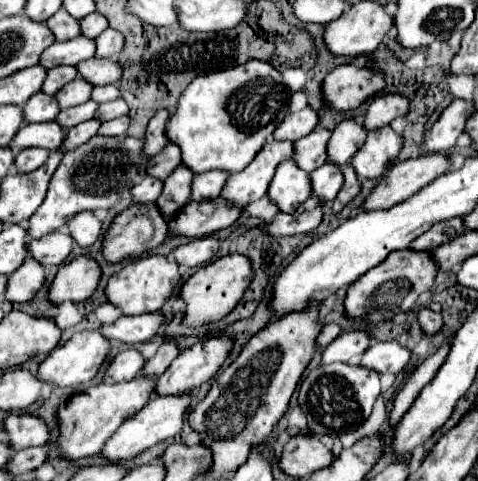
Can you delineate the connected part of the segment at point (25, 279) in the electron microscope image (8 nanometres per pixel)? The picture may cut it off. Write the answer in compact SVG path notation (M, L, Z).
M28 257L22 263L22 267L18 267L8 277L8 291L4 297L12 303L26 303L40 291L42 285L44 285L44 267L36 263L36 259Z

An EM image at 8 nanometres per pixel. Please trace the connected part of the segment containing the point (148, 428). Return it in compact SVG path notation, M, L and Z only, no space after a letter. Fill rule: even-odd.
M154 393L152 399L142 407L142 411L138 411L132 419L128 419L114 435L112 439L108 439L108 443L104 445L102 453L104 457L108 457L108 461L120 461L120 459L130 459L136 457L138 453L146 451L148 447L172 439L176 433L182 431L184 421L182 417L188 413L190 403L192 403L194 395L192 393L182 393L182 395L158 395Z

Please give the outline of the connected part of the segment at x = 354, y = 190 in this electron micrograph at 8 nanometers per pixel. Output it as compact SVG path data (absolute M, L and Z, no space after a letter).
M344 165L342 167L344 171L344 187L340 189L340 195L336 195L336 199L332 201L332 211L334 213L340 213L360 191L362 191L362 185L356 177L356 171L352 165Z

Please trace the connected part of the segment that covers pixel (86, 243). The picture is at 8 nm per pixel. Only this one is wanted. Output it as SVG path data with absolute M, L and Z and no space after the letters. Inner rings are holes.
M82 211L80 215L74 215L68 221L68 231L80 247L90 247L98 241L102 223L98 221L98 217L92 211Z

